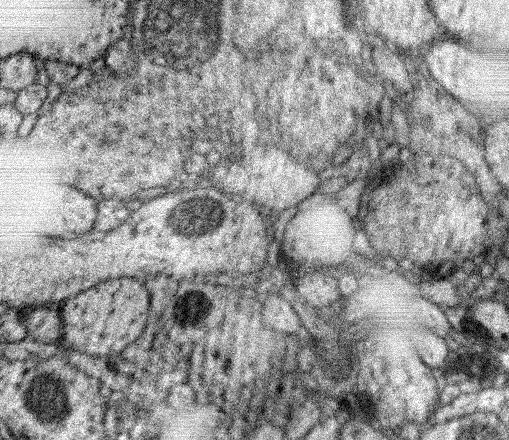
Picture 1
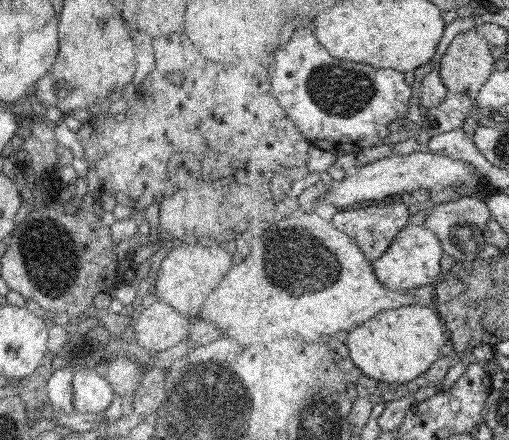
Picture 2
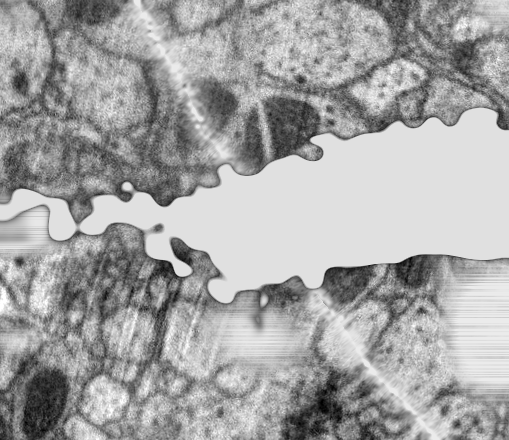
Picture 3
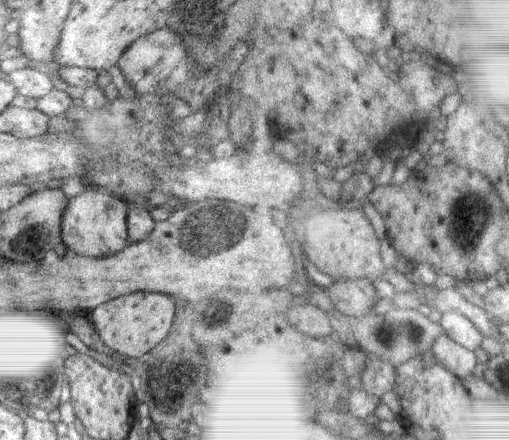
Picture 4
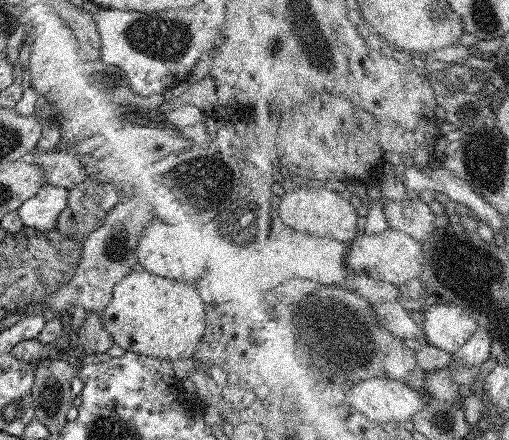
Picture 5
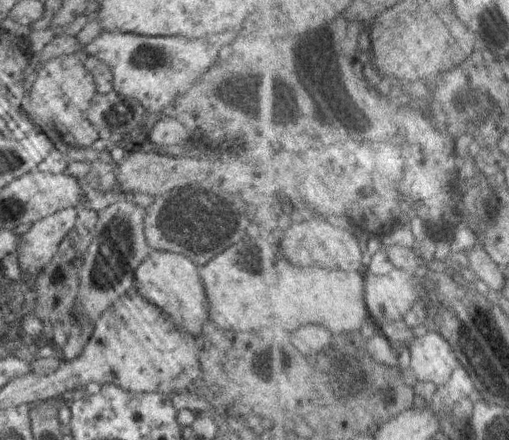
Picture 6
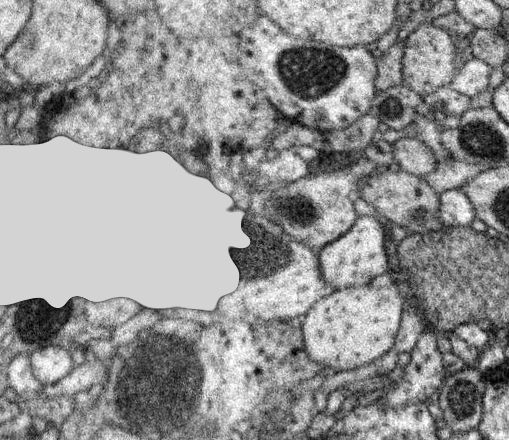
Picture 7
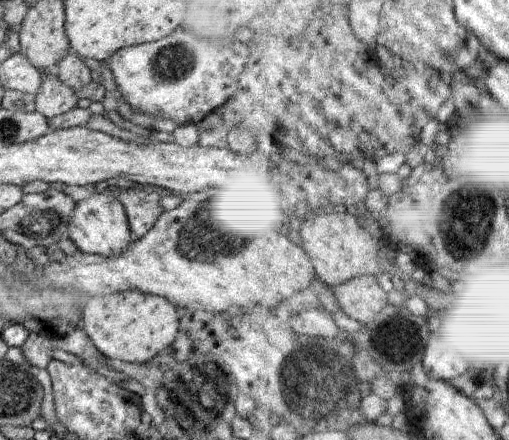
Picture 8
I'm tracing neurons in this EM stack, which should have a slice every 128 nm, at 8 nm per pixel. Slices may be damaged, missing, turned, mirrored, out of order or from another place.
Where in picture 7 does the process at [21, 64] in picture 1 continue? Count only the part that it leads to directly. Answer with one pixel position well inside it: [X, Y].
[473, 77]

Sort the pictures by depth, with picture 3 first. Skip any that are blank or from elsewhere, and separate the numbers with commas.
3, 6, 5, 7, 2, 8, 4, 1

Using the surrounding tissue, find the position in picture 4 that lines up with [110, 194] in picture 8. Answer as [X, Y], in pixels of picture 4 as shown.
[111, 196]

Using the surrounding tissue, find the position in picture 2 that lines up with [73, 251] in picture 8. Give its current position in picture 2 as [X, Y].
[449, 269]

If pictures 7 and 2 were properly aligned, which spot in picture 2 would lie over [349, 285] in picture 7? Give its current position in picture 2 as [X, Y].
[390, 303]

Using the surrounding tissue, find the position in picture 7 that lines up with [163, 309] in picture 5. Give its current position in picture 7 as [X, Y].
[340, 326]

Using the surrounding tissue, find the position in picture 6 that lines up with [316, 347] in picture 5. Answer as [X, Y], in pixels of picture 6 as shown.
[335, 396]

